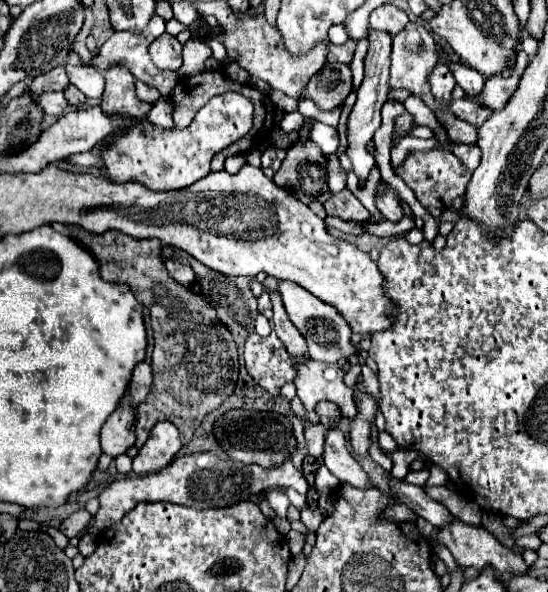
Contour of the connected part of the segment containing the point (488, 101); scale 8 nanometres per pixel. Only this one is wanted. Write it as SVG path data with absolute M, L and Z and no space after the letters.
M519 52L519 56L517 56L517 66L511 70L511 74L509 76L499 76L499 78L489 78L487 82L485 82L485 86L483 86L483 90L477 94L477 96L465 96L465 100L471 100L471 102L475 102L477 106L481 106L481 108L489 108L489 110L499 110L509 98L511 98L511 94L515 92L515 88L517 88L517 84L519 84L519 78L521 78L521 74L525 72L525 68L527 68L527 60L529 60L529 56L527 56L527 52Z

